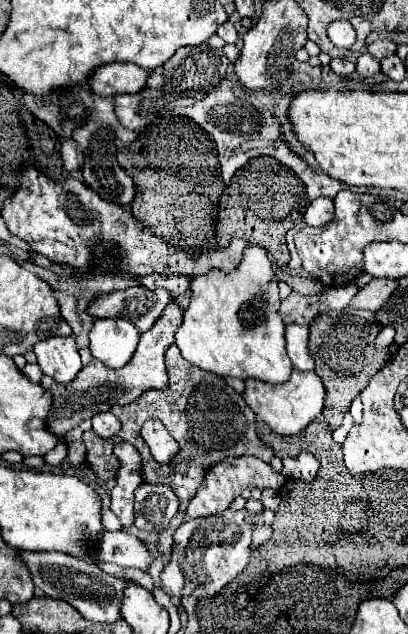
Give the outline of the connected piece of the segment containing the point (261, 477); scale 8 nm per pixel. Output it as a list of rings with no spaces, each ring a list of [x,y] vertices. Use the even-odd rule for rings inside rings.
[[[227,457],[225,461],[213,465],[207,475],[203,485],[199,487],[197,495],[191,499],[187,513],[191,517],[207,517],[207,515],[221,515],[225,509],[231,507],[231,503],[235,501],[235,497],[241,495],[241,491],[245,491],[247,487],[255,487],[263,490],[265,488],[272,488],[279,490],[286,479],[281,474],[273,471],[269,463],[257,459],[257,457]]]

